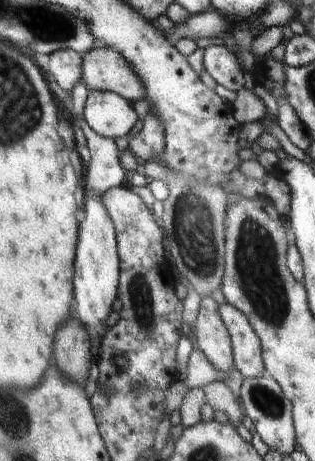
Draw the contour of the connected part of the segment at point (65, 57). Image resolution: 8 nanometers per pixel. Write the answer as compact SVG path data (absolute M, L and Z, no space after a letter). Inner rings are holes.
M61 49L50 55L49 74L69 93L82 82L84 57L75 49Z

